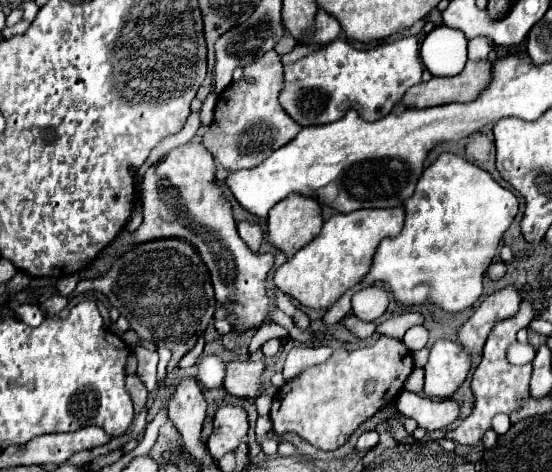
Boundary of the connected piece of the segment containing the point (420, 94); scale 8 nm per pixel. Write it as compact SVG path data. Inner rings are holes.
M478 59L466 61L462 73L454 77L432 77L428 83L414 85L402 97L404 101L412 101L416 109L422 107L436 107L446 103L466 103L478 99L478 95L490 85L492 81L492 59Z

